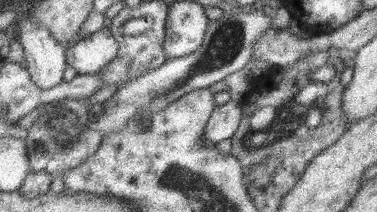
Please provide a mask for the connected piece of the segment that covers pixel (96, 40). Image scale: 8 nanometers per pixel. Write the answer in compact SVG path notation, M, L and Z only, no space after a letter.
M104 26L89 37L71 44L67 49L68 64L78 74L100 73L116 60L119 49L119 41Z

